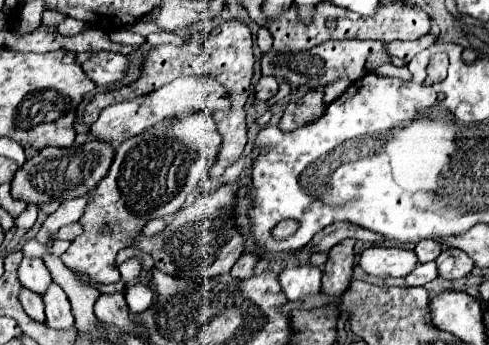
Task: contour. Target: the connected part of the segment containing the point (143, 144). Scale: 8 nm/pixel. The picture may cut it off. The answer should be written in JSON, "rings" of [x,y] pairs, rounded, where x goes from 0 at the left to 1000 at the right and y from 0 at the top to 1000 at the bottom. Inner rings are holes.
{"rings":[[[399,325],[399,330],[378,336],[378,342],[370,342],[362,354],[350,354],[350,359],[329,354],[321,365],[297,377],[297,388],[284,388],[280,400],[264,400],[264,406],[247,412],[243,429],[235,435],[227,493],[202,528],[202,539],[190,551],[186,591],[174,603],[174,620],[162,638],[170,649],[174,672],[145,701],[141,725],[129,736],[129,759],[145,783],[182,800],[182,812],[194,817],[194,823],[243,817],[247,800],[243,800],[243,783],[239,783],[239,765],[235,765],[235,736],[247,719],[264,713],[272,701],[272,684],[280,672],[288,672],[288,661],[305,638],[350,626],[370,603],[378,574],[387,562],[395,562],[407,545],[407,533],[427,516],[427,487],[440,470],[440,446],[448,435],[448,417],[452,417],[452,394],[444,388],[436,336],[427,325]],[[211,655],[223,655],[227,667],[202,678],[202,667]]]}

